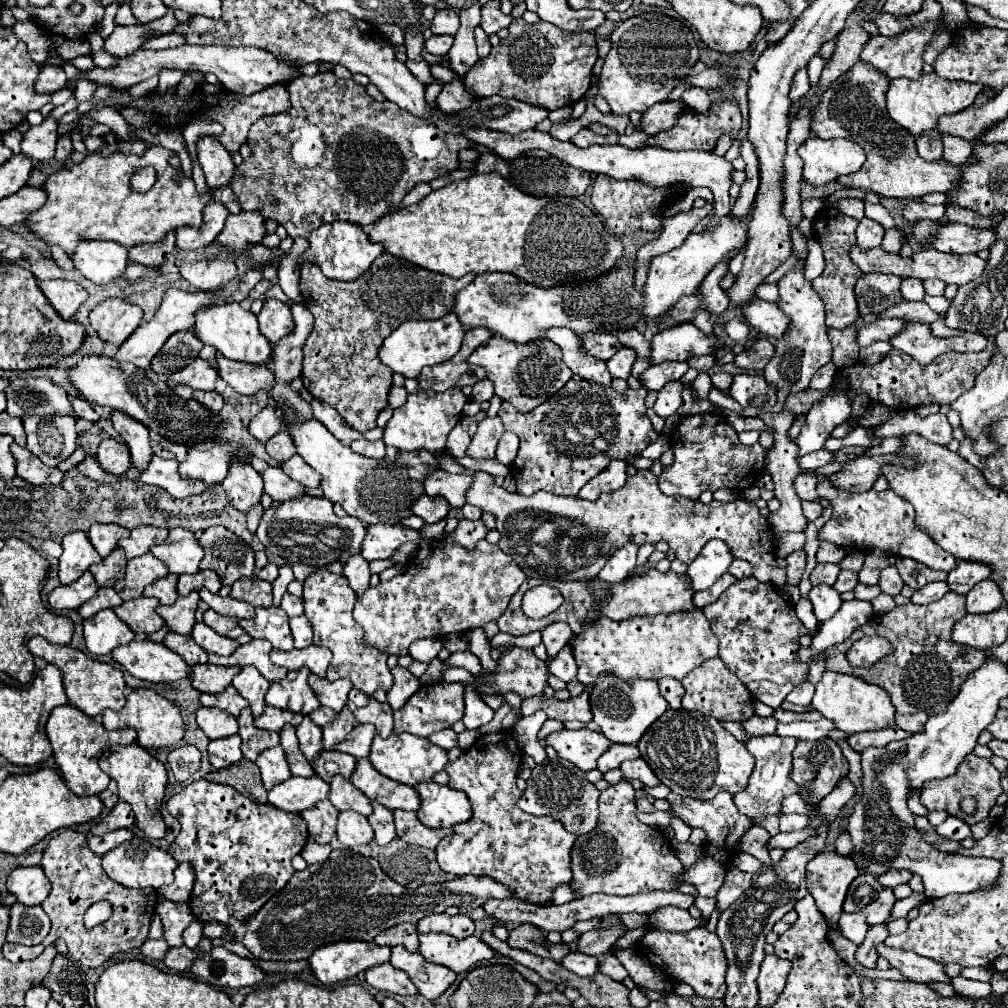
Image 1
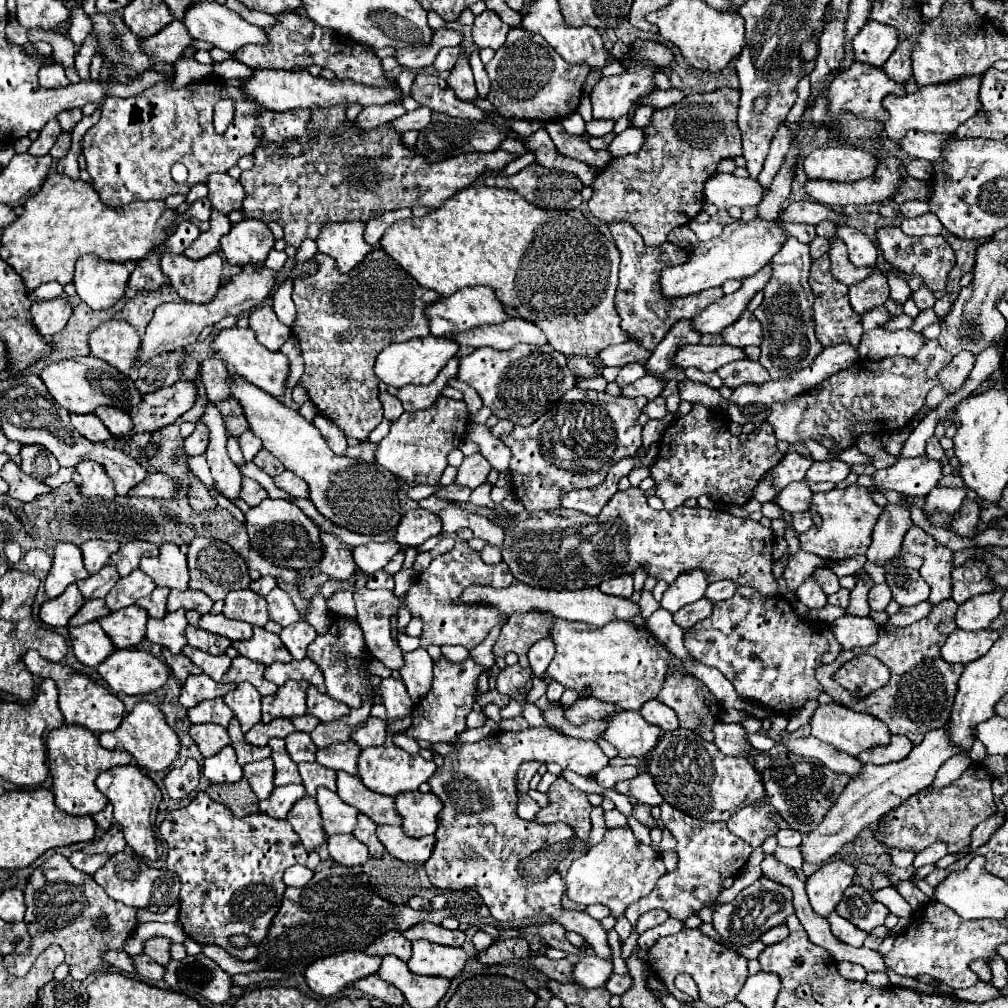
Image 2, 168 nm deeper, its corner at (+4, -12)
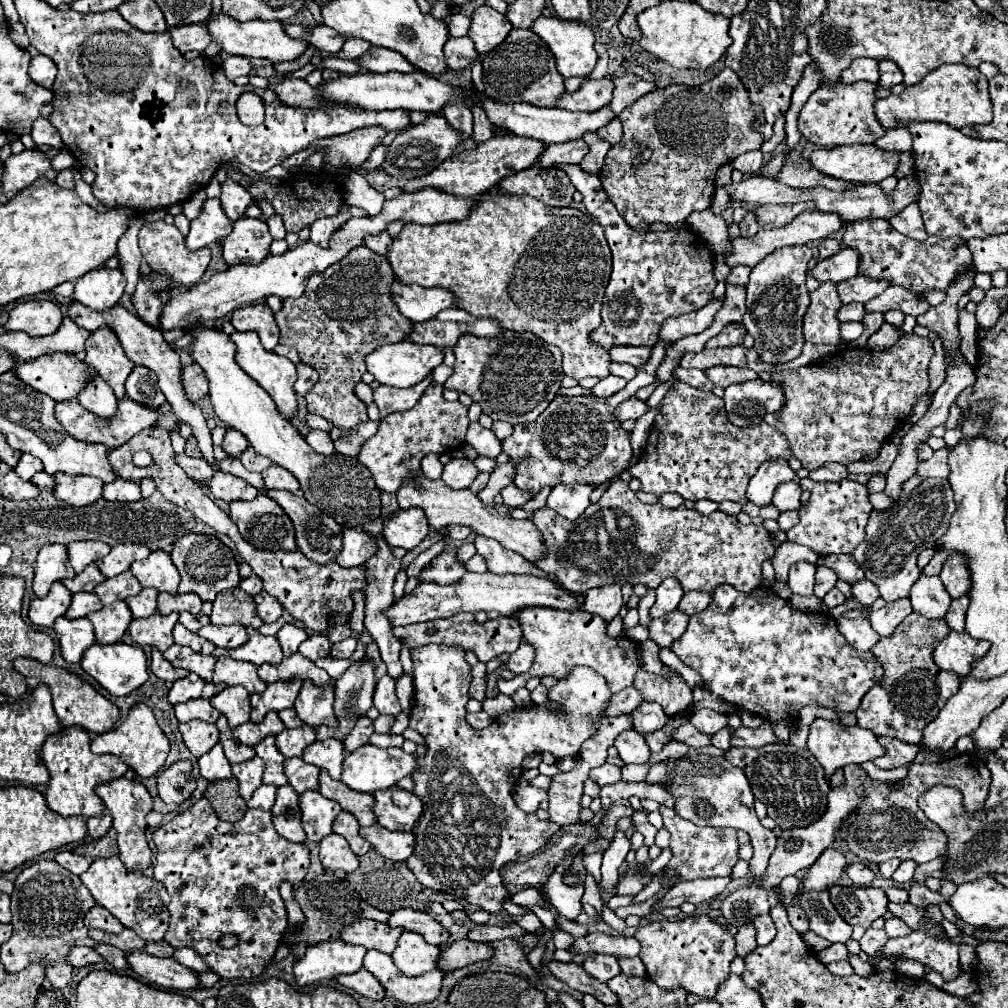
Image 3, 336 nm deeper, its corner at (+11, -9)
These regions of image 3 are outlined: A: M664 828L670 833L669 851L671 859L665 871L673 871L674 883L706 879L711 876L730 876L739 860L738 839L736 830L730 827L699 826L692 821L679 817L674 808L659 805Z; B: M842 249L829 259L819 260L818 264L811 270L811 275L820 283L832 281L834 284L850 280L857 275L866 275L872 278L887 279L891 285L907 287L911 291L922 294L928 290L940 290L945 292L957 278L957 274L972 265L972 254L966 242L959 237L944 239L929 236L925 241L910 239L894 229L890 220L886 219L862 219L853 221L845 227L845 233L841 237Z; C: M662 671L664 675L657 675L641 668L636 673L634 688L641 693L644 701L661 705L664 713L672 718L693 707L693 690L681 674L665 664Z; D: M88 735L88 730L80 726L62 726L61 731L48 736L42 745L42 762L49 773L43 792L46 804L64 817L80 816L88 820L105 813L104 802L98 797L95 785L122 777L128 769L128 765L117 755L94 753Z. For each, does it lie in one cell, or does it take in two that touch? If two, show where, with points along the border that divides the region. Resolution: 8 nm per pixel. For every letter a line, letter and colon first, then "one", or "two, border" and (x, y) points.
A: one
B: two, border (843, 246), (850, 246), (859, 255), (859, 273)
C: one
D: one

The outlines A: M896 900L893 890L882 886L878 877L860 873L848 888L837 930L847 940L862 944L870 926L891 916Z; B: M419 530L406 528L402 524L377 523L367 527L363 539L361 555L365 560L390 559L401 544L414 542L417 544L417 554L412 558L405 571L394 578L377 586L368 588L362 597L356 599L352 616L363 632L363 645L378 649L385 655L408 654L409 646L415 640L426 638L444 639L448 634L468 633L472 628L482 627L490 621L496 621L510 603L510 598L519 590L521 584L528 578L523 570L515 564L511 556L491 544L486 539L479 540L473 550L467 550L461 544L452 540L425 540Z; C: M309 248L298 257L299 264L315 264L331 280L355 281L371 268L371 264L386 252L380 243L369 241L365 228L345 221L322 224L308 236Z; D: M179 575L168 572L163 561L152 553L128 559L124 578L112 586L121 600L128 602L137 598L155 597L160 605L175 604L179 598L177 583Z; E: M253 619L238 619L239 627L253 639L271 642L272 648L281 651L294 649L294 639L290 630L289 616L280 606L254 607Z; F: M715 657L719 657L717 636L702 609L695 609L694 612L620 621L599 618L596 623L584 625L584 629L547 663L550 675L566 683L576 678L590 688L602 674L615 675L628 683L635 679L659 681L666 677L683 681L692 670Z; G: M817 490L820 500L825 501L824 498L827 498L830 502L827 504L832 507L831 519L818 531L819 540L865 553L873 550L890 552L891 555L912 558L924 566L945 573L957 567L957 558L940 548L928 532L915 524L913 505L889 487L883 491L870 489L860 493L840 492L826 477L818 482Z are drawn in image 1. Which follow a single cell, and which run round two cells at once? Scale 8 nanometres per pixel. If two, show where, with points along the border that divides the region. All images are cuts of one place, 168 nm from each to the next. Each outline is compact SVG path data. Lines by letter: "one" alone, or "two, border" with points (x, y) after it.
A: two, border (844, 912), (859, 912), (869, 926)
B: one
C: one
D: two, border (169, 572), (167, 575), (159, 577), (150, 583), (144, 589), (144, 594)
E: one
F: two, border (568, 642), (571, 644), (571, 652), (577, 665), (576, 677)
G: one

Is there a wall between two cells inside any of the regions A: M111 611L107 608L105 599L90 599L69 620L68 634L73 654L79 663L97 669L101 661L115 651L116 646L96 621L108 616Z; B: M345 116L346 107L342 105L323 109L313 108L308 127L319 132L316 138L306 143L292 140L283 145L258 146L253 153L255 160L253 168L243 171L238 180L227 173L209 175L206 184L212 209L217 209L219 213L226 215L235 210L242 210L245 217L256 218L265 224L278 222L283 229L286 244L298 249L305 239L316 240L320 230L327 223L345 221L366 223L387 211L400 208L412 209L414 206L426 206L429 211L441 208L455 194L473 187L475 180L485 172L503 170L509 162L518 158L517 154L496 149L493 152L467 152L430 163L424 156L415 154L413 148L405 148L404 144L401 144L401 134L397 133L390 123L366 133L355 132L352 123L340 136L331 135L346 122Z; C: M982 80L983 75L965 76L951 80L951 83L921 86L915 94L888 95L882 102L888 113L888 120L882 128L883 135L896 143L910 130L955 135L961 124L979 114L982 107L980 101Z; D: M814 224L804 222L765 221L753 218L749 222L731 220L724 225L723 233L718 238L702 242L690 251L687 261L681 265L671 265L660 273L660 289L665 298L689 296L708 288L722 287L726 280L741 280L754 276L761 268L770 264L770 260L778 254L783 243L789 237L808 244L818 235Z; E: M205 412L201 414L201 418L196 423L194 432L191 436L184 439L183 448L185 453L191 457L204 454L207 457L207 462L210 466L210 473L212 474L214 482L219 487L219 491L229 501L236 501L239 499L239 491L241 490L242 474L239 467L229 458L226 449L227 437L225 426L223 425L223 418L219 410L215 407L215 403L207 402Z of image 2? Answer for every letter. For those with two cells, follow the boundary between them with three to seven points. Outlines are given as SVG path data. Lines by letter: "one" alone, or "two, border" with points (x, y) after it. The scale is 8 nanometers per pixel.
A: two, border (95, 621), (81, 625), (68, 626)
B: two, border (238, 179), (244, 192), (242, 209)
C: one
D: one
E: two, border (199, 422), (207, 429), (208, 440), (205, 452)

